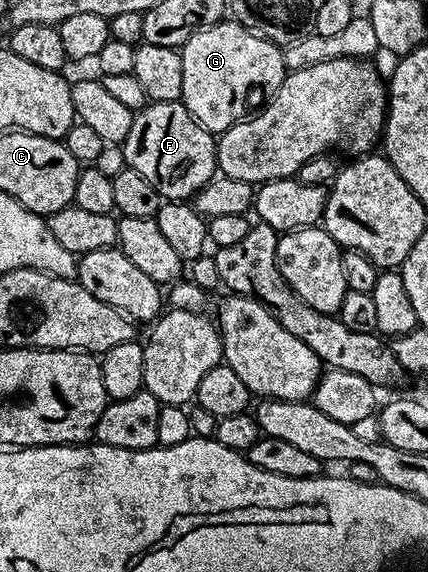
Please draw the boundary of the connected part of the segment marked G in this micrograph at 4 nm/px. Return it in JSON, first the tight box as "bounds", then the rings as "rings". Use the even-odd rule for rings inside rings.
{"bounds":[181,18,289,134],"rings":[[[231,18],[193,34],[193,38],[183,43],[181,51],[181,102],[191,111],[195,121],[212,134],[226,132],[248,115],[247,99],[254,88],[264,88],[267,94],[273,94],[283,85],[283,78],[289,71],[284,64],[284,49],[280,45],[257,35],[256,32],[250,32],[245,25]]]}

